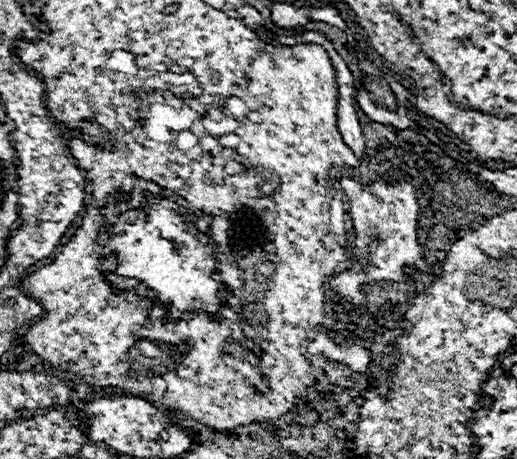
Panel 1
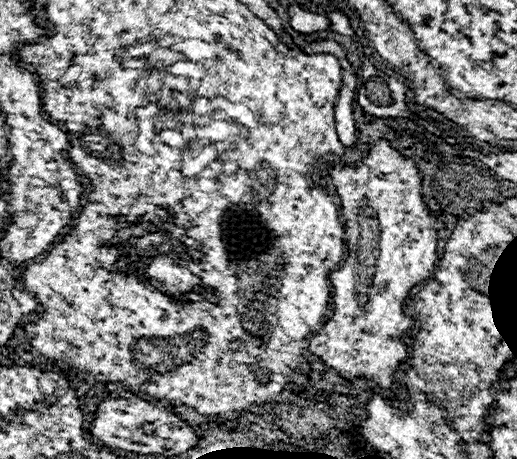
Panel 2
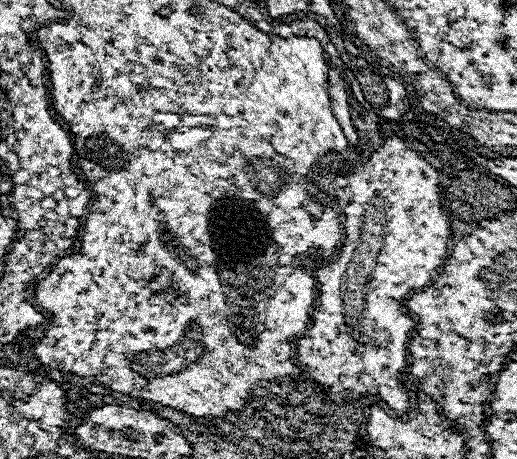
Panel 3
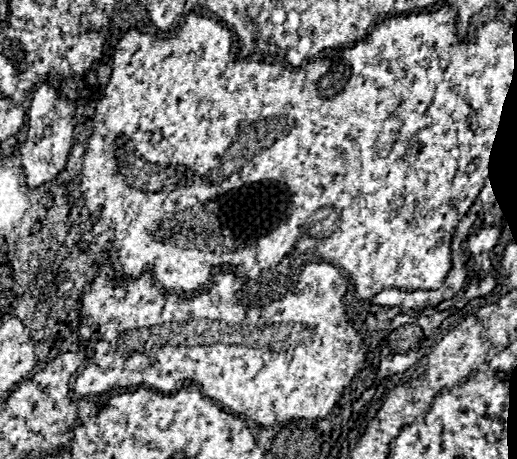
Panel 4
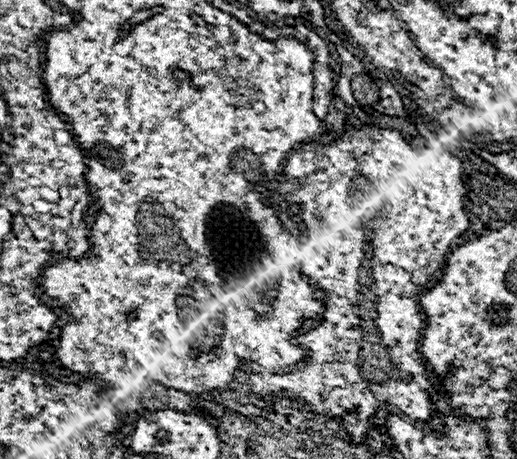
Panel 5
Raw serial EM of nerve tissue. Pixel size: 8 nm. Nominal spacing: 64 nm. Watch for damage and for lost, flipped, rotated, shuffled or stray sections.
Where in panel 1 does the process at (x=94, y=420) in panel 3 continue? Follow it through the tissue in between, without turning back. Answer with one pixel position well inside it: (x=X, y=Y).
(x=130, y=425)

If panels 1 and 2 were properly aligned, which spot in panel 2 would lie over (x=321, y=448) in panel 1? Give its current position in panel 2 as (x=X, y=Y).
(x=321, y=437)

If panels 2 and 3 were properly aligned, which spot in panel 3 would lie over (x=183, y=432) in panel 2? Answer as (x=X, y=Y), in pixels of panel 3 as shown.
(x=169, y=437)

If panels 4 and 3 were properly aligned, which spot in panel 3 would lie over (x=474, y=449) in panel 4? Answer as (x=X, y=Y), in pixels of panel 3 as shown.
(x=483, y=30)

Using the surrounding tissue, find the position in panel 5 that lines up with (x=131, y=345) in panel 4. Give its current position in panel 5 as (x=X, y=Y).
(x=376, y=357)

